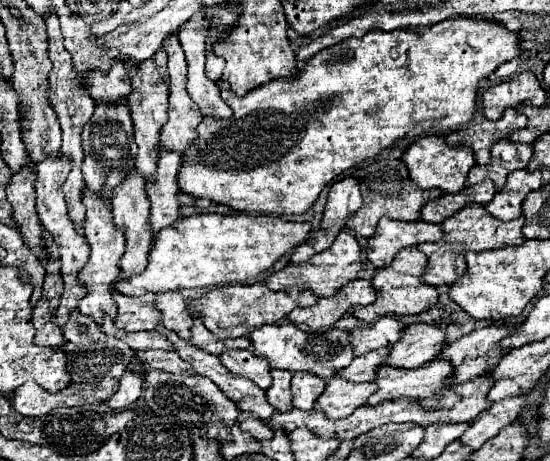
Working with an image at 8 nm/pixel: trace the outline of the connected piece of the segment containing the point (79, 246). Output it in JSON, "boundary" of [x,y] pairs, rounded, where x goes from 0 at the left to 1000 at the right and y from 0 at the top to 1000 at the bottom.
{"boundary":[[[115,338],[85,343],[85,347],[67,356],[67,395],[64,395],[64,412],[67,412],[67,464],[71,464],[71,477],[75,477],[78,495],[96,512],[96,525],[104,529],[107,568],[111,568],[111,599],[115,599],[115,612],[118,612],[118,633],[115,633],[115,642],[107,651],[107,664],[93,681],[93,694],[100,694],[100,703],[107,703],[111,711],[122,698],[125,677],[140,668],[144,646],[151,646],[151,638],[158,633],[156,625],[151,625],[140,612],[140,594],[144,594],[144,586],[162,564],[162,529],[158,529],[158,521],[147,508],[136,503],[136,490],[133,490],[133,482],[125,473],[125,460],[122,460],[115,412],[111,412],[125,369],[129,369],[129,356],[125,356],[122,343],[115,343]]]}

